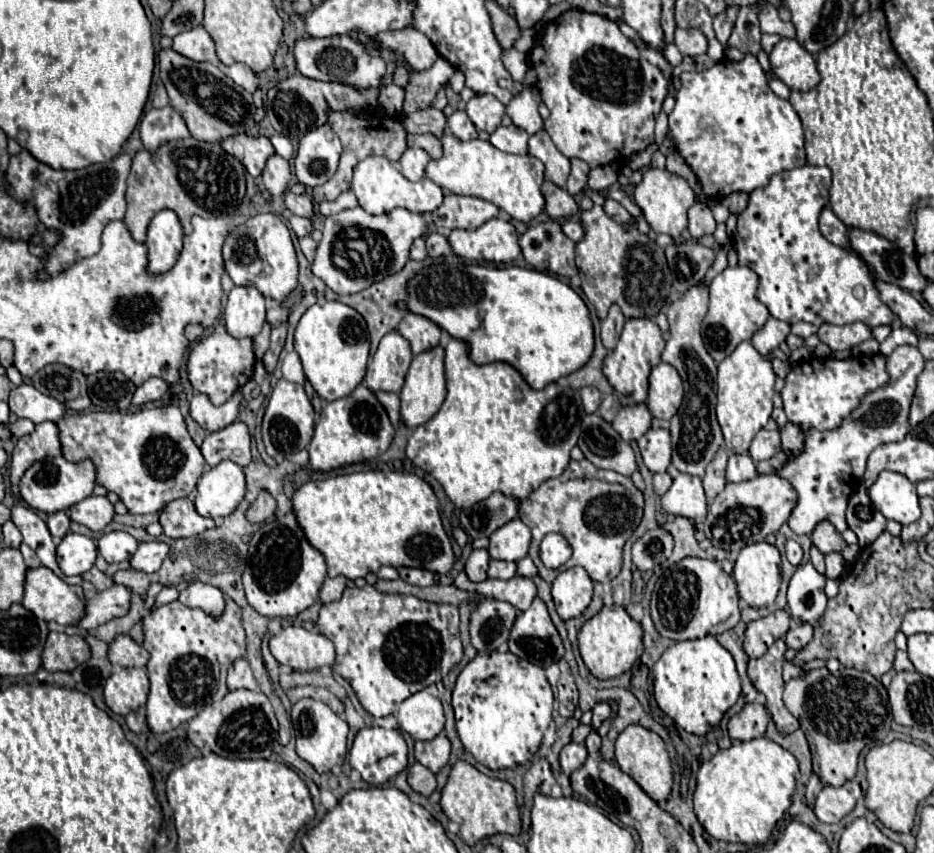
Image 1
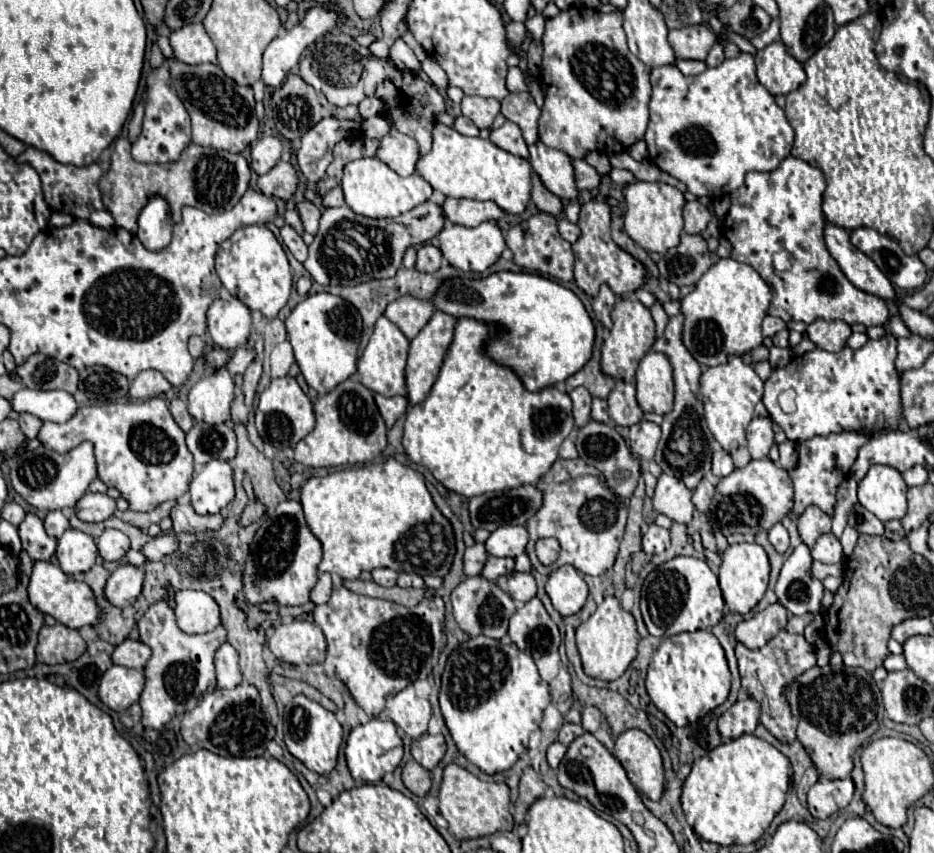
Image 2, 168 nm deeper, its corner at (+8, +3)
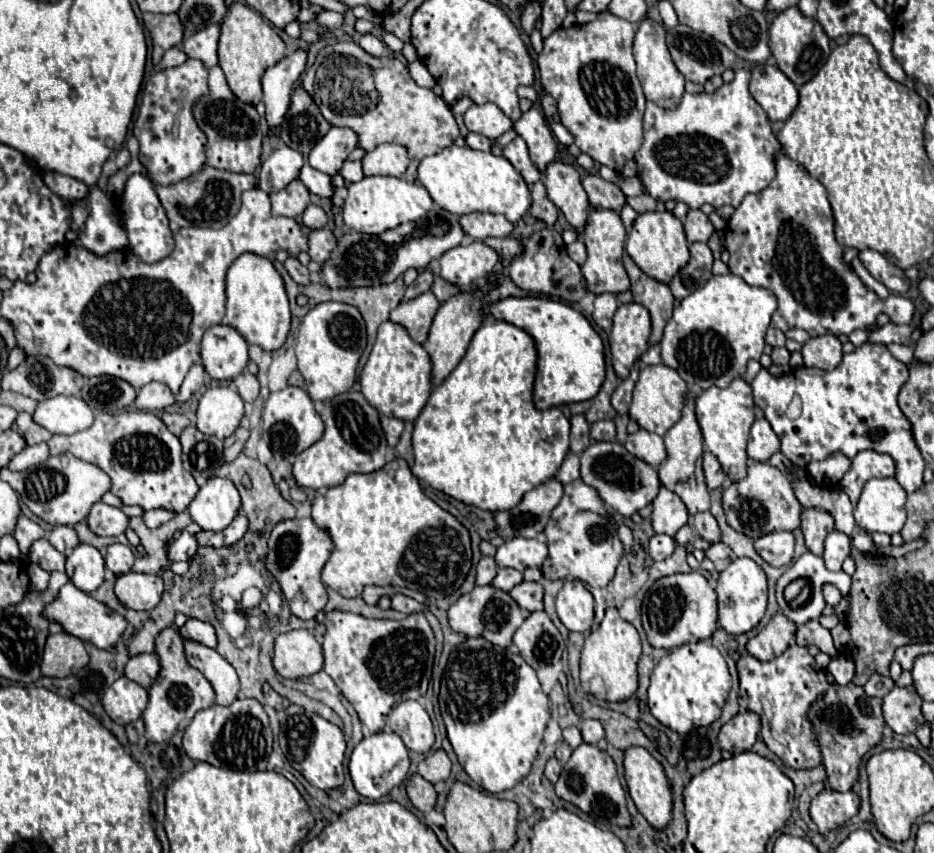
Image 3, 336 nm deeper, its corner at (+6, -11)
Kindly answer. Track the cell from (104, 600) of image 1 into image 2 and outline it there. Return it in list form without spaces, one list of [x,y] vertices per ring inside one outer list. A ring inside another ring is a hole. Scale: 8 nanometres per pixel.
[[[120,566],[118,570],[114,570],[114,574],[110,574],[106,582],[106,600],[116,608],[128,608],[142,592],[142,578],[142,570],[138,570],[136,566]]]

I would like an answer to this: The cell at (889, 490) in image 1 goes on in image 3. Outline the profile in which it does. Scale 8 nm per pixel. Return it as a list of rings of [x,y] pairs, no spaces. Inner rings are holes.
[[[896,478],[868,480],[856,504],[856,524],[868,532],[894,534],[906,522],[906,492]]]

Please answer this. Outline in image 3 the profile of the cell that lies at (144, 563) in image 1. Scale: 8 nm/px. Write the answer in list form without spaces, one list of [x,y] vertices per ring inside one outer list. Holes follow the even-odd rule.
[[[186,528],[186,530],[182,530],[182,532],[178,534],[178,538],[170,544],[170,548],[168,548],[168,558],[170,558],[172,562],[174,562],[174,560],[190,560],[190,558],[194,558],[196,550],[198,550],[198,542],[194,540],[194,532],[192,532],[190,528]]]

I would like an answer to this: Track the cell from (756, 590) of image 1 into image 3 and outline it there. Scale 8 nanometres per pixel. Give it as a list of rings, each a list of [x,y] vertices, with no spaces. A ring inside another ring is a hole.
[[[736,558],[728,564],[728,568],[724,572],[720,572],[718,578],[718,586],[716,586],[716,594],[718,594],[718,622],[720,626],[732,634],[744,634],[750,632],[764,616],[766,612],[766,574],[762,572],[762,568],[750,560],[750,558]]]

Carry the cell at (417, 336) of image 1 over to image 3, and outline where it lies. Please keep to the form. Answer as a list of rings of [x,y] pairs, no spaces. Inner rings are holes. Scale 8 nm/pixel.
[[[428,290],[414,300],[400,302],[398,308],[390,314],[390,320],[402,324],[410,332],[414,342],[424,344],[430,324],[432,324],[432,318],[438,308],[440,308],[438,298]]]

